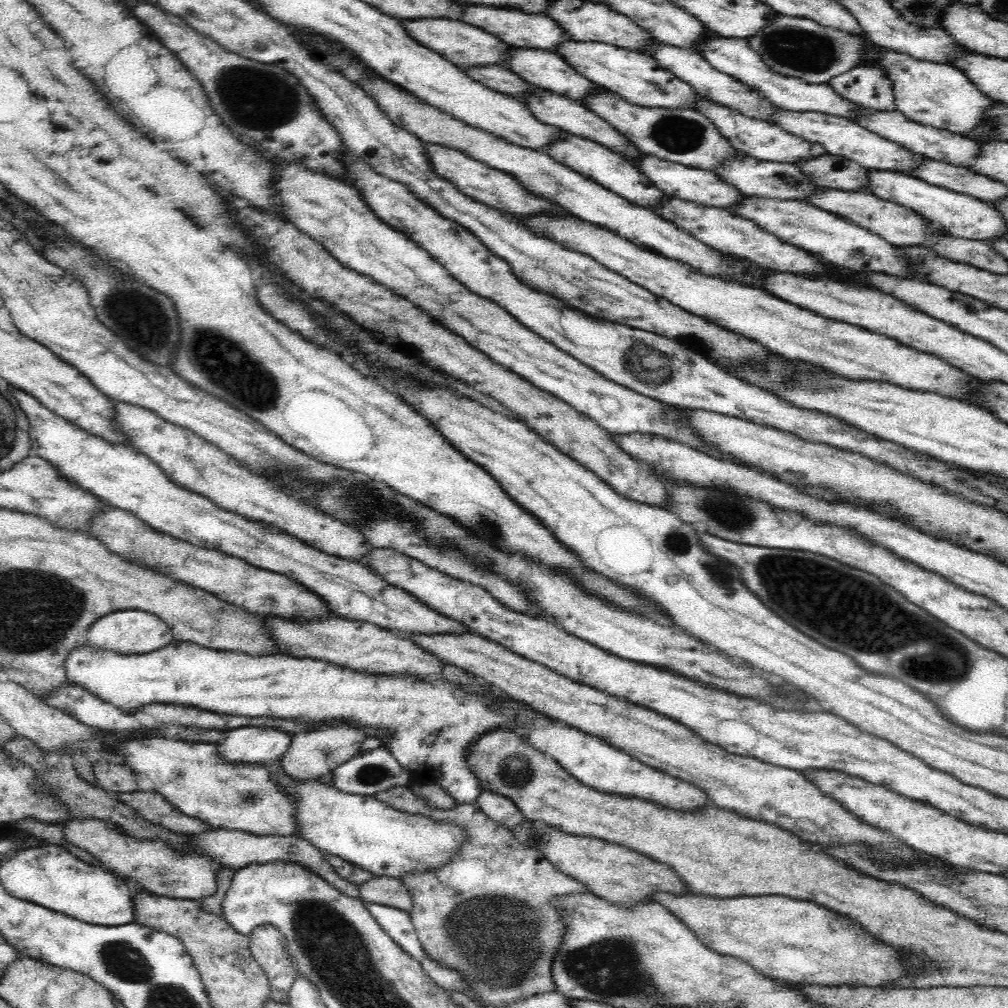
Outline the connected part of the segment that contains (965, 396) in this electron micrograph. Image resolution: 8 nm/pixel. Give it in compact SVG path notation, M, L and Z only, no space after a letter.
M573 215L570 218L532 216L520 220L520 223L540 236L564 244L566 248L592 256L611 271L626 276L633 284L668 299L688 312L762 343L787 360L799 360L846 380L875 380L912 392L939 394L942 398L968 405L978 402L976 398L982 390L979 378L948 364L939 356L916 350L889 336L824 317L765 291L704 276L679 260L668 260L647 249L638 248L613 232L588 224Z

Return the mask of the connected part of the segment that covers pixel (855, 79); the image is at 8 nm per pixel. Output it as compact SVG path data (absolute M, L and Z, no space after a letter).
M866 62L856 64L852 70L832 76L828 84L844 99L860 103L876 112L896 112L894 82L884 66Z

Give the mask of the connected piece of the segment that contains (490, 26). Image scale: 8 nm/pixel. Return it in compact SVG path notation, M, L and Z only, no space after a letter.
M463 5L463 8L465 8L463 22L486 30L512 48L541 50L542 52L554 52L558 55L561 47L572 40L551 17L546 15L526 15L518 11L490 8L490 6Z

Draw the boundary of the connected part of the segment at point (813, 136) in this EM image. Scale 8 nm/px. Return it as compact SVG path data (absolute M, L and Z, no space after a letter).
M776 108L776 116L774 116L772 123L780 125L784 131L792 132L805 140L824 146L829 155L849 158L868 170L895 172L896 174L914 177L914 172L918 168L916 153L912 153L905 147L876 135L874 132L851 120L837 116L826 116L815 111L792 112Z

